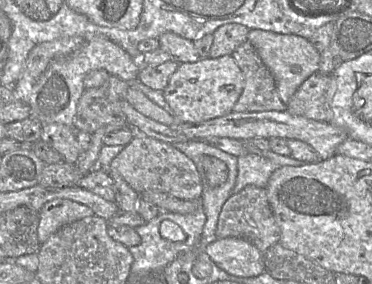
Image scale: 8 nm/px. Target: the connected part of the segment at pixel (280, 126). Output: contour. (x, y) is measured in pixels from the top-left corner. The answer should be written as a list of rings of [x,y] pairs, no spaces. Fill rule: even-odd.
[[[285,111],[264,112],[231,112],[225,116],[204,122],[179,122],[175,129],[191,140],[206,140],[210,138],[232,138],[249,142],[254,138],[282,138],[303,141],[309,144],[319,155],[320,160],[326,160],[336,154],[337,147],[349,138],[347,131],[329,122],[320,122],[296,116]]]

